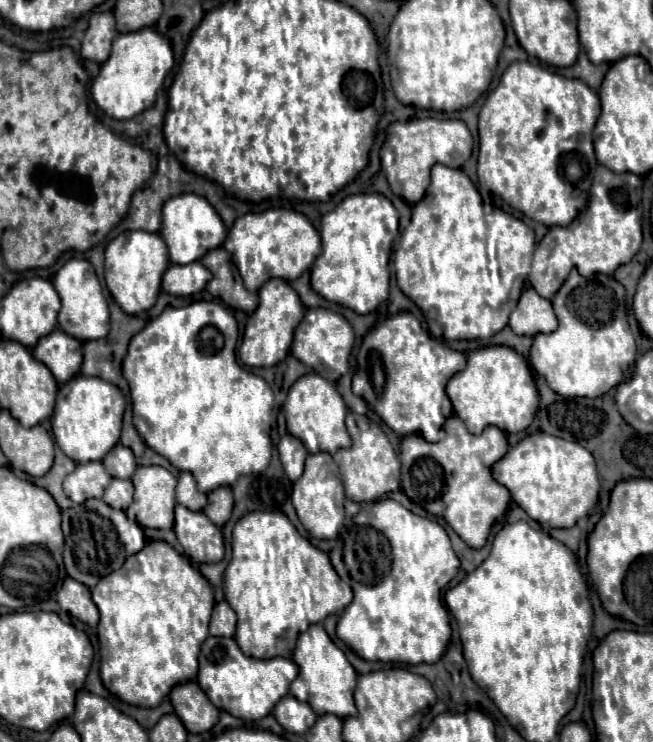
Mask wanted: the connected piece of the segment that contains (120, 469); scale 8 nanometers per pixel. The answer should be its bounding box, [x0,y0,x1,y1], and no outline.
[102,443,136,479]

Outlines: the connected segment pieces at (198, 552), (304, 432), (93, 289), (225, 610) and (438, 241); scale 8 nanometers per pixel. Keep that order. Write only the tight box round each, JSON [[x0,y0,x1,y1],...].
[[174,505,224,563],[282,373,350,453],[54,259,110,341],[210,601,236,637],[391,165,536,341]]

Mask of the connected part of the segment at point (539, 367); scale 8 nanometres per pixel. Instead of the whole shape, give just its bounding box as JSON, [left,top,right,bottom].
[530,269,636,397]

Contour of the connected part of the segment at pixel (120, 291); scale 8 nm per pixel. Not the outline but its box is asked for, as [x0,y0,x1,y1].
[104,231,168,315]

